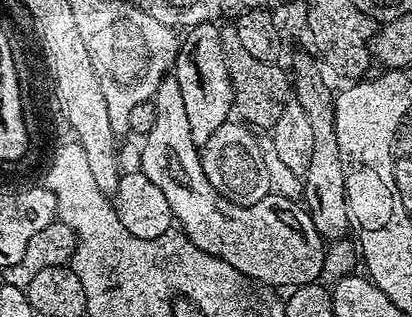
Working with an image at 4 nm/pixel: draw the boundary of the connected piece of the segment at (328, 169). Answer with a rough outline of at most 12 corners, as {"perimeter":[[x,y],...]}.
{"perimeter":[[297,59],[294,99],[314,131],[302,201],[325,242],[350,233],[334,93]]}

